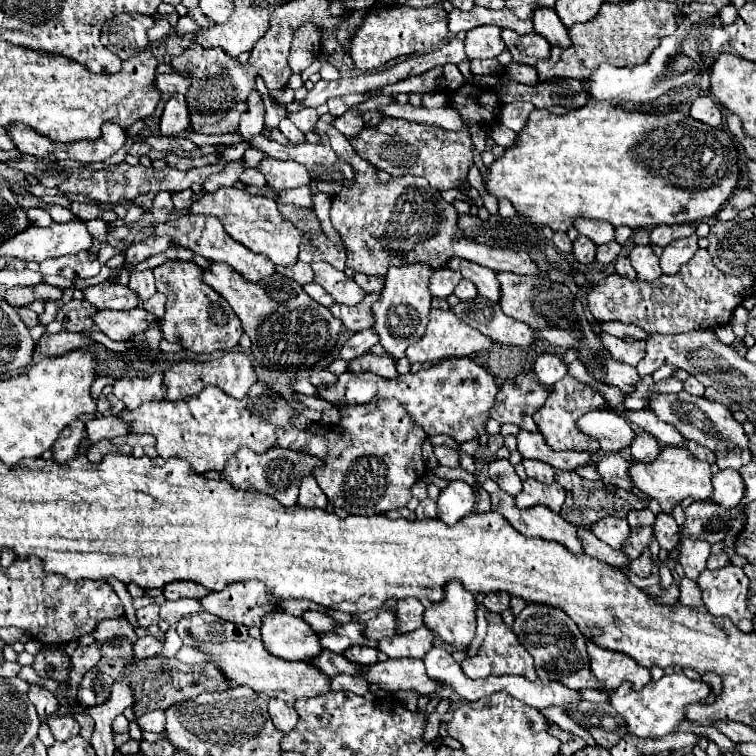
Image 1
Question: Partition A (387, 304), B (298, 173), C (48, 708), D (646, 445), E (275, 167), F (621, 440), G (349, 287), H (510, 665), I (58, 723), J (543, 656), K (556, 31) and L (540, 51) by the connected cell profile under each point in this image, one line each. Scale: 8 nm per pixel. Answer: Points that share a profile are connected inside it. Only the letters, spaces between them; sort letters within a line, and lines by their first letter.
A
B E
C
D
F
G
H
I
J
K
L

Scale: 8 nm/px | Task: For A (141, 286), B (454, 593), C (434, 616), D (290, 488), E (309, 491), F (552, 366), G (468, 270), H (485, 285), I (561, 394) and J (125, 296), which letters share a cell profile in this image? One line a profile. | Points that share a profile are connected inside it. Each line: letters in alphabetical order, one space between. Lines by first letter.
A
B C
D
E
F
G H
I
J

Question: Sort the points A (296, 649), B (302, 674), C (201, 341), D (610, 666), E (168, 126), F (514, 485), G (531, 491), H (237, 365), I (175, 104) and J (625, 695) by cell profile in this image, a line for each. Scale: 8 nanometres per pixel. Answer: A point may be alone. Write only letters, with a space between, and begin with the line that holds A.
A
B
C
D
E I
F
G
H
J

